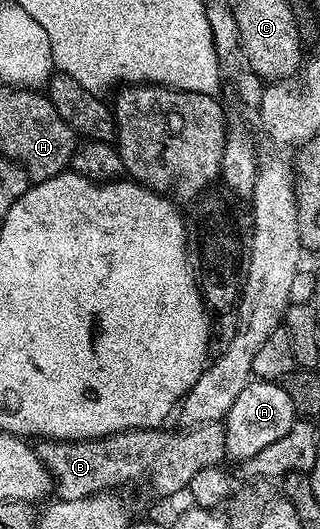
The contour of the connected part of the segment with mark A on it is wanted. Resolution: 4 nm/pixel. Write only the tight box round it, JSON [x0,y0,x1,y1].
[223,380,298,463]

